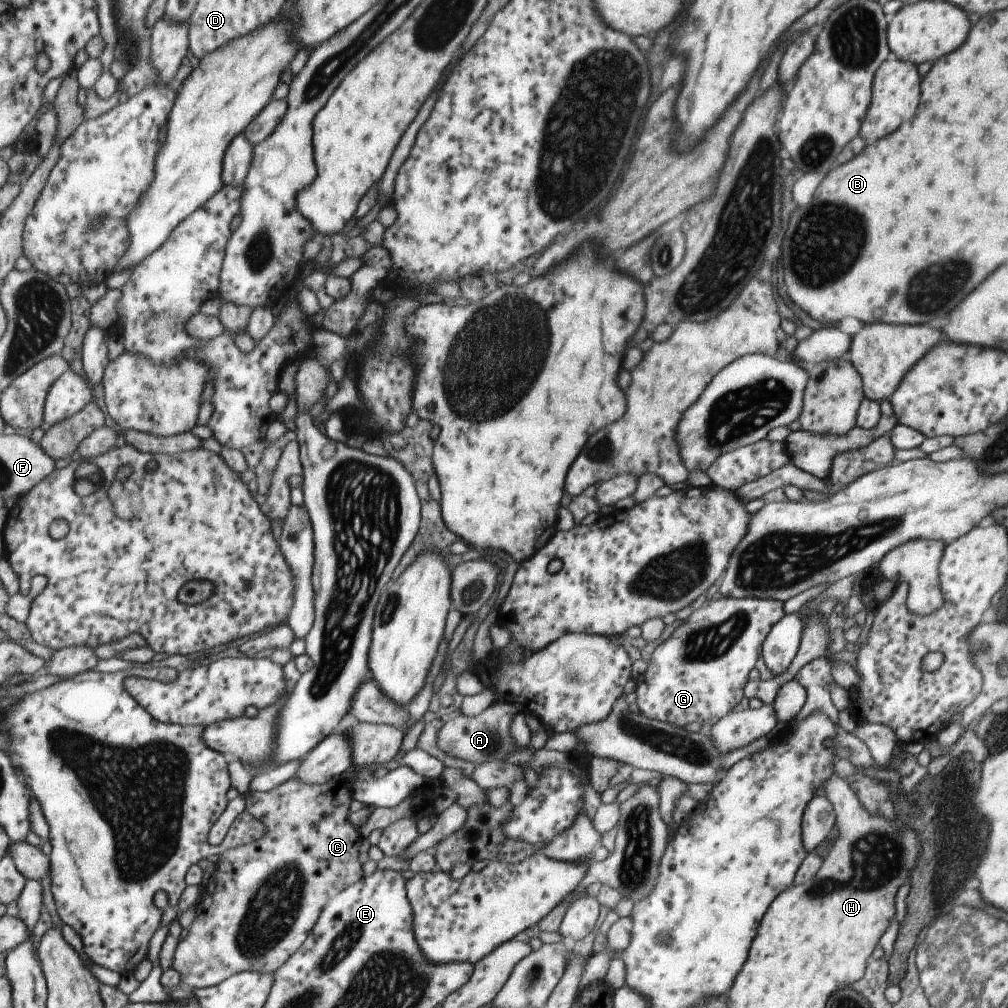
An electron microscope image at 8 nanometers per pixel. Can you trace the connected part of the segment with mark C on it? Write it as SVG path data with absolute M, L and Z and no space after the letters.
M341 776L334 777L332 780L322 784L313 785L299 781L298 777L291 777L280 786L268 792L250 790L246 793L245 810L262 820L265 826L265 833L258 840L253 840L247 845L225 850L219 854L217 868L205 885L206 889L204 892L206 893L203 894L202 899L194 906L196 918L190 926L186 938L177 944L173 956L172 967L180 975L181 986L190 986L194 990L216 986L223 980L242 971L260 971L261 973L274 974L302 946L329 898L342 892L347 886L358 882L363 877L362 865L358 859L362 836L358 828L348 820L348 815L351 812L349 804L352 799L351 782L343 779Z

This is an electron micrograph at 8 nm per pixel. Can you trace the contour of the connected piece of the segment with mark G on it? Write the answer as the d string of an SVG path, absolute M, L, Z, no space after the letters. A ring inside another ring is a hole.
M723 596L705 602L654 650L646 672L637 679L636 702L641 714L677 727L684 727L688 722L703 723L726 716L744 698L748 674L761 658L764 639L784 615L784 603L774 599Z

